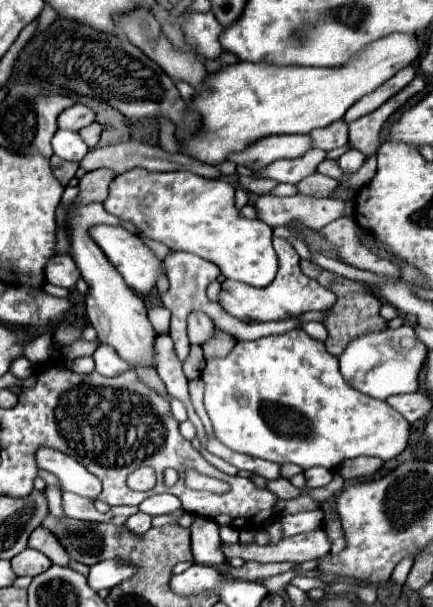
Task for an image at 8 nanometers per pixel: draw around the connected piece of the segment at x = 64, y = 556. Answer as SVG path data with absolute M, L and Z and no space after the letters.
M48 528L34 530L34 534L30 536L28 546L34 548L34 550L40 550L42 554L46 554L54 564L68 564L70 562L68 552L62 550L62 544L58 542L58 538Z

